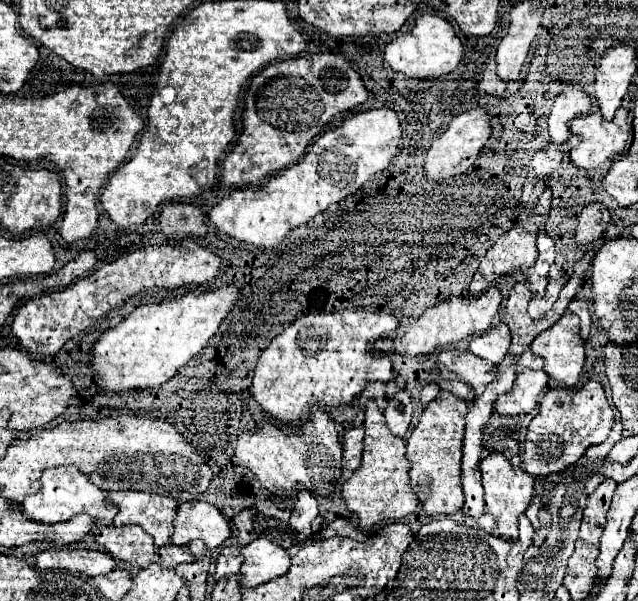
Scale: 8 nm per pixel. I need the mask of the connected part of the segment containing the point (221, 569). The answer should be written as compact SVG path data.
M228 543L220 555L218 555L218 563L216 563L216 573L214 579L218 581L220 577L228 577L238 573L238 567L242 565L242 555L240 555L242 545L240 543Z

